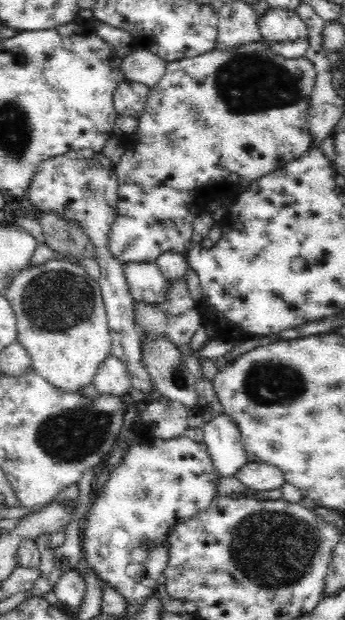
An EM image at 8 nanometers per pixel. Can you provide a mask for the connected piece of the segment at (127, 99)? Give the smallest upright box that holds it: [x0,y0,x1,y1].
[113,81,150,117]

